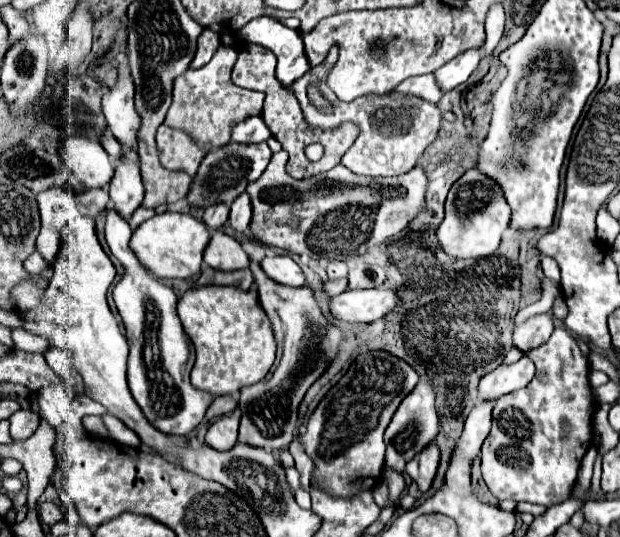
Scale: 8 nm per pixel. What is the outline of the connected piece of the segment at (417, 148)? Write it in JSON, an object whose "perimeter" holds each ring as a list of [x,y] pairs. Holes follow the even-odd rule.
{"perimeter":[[[333,47],[327,55],[327,59],[313,67],[313,71],[309,71],[309,75],[303,75],[301,79],[297,79],[297,83],[291,85],[291,89],[295,91],[299,103],[301,103],[301,109],[305,113],[305,119],[309,125],[317,125],[317,127],[323,127],[323,129],[329,129],[329,127],[337,127],[339,123],[343,121],[353,121],[359,125],[361,133],[357,137],[357,141],[349,147],[349,151],[345,153],[345,157],[341,159],[341,163],[351,169],[353,173],[359,173],[359,175],[373,175],[373,177],[389,177],[389,175],[401,175],[401,173],[407,173],[409,169],[413,169],[417,165],[417,159],[423,155],[423,151],[437,139],[437,133],[439,133],[439,127],[441,127],[441,111],[437,107],[427,107],[425,101],[419,101],[415,105],[415,101],[405,101],[405,99],[397,99],[395,97],[395,91],[393,93],[385,93],[383,95],[383,111],[381,111],[381,101],[379,101],[379,107],[377,107],[377,97],[379,95],[365,95],[365,97],[359,97],[351,103],[343,103],[343,101],[337,101],[333,99],[333,95],[329,93],[329,89],[325,87],[319,87],[319,77],[325,75],[337,61],[337,49]],[[309,85],[317,85],[321,89],[321,95],[331,103],[331,113],[321,113],[307,97],[307,89]]]}

